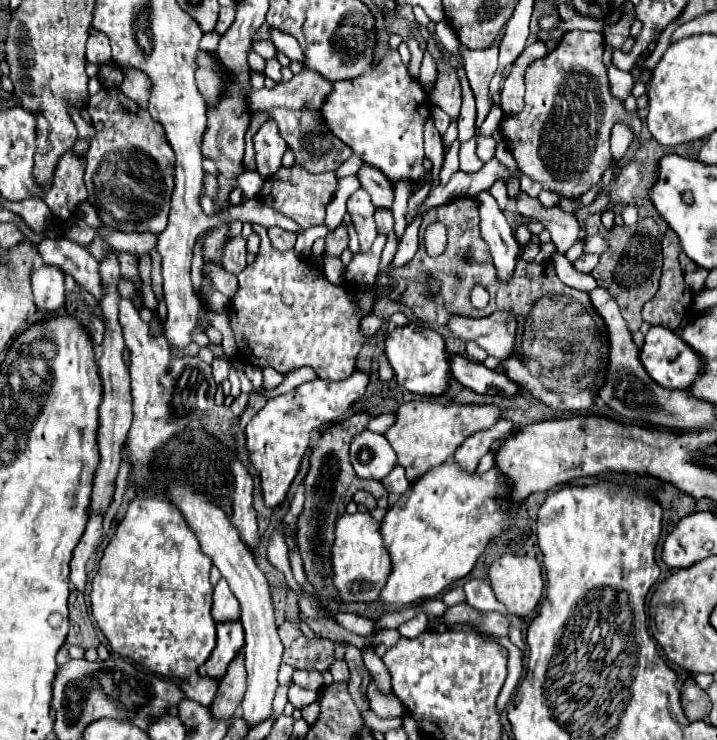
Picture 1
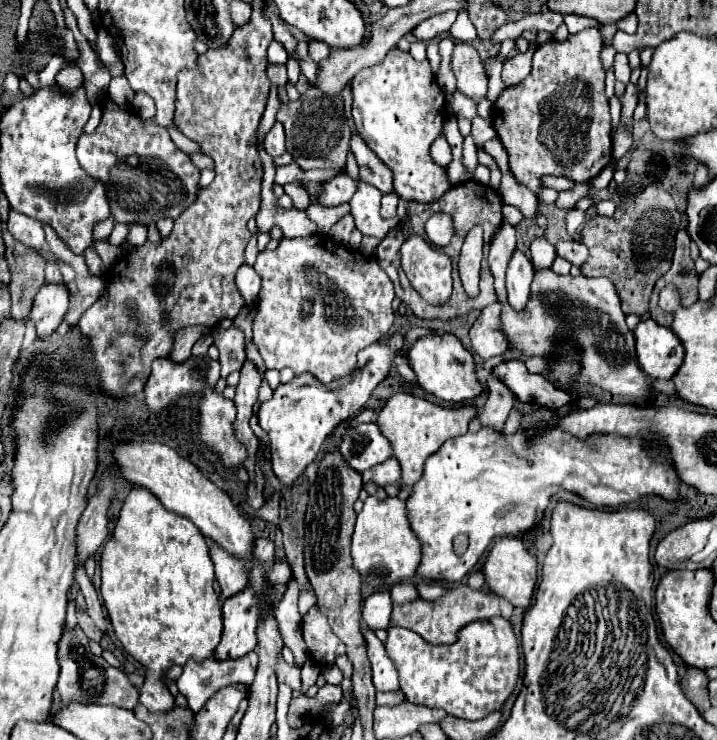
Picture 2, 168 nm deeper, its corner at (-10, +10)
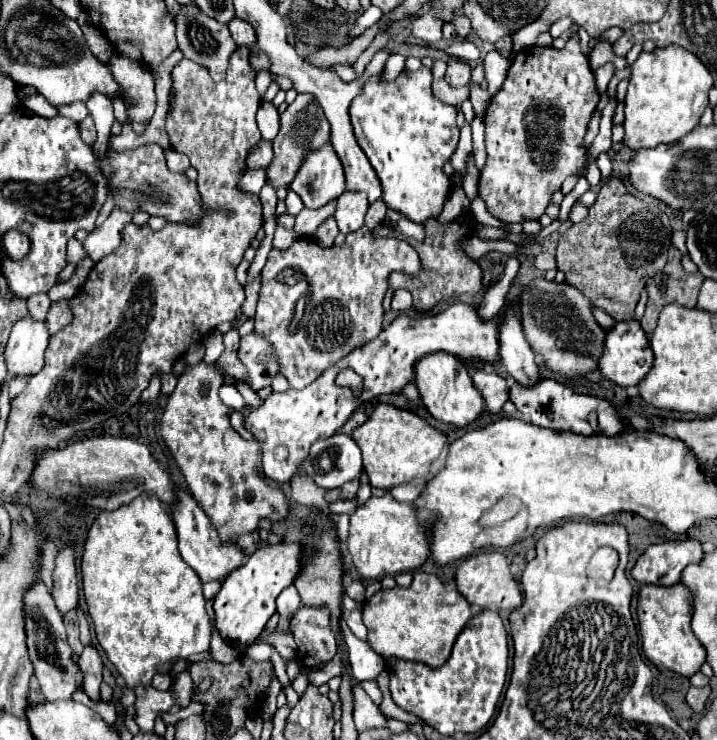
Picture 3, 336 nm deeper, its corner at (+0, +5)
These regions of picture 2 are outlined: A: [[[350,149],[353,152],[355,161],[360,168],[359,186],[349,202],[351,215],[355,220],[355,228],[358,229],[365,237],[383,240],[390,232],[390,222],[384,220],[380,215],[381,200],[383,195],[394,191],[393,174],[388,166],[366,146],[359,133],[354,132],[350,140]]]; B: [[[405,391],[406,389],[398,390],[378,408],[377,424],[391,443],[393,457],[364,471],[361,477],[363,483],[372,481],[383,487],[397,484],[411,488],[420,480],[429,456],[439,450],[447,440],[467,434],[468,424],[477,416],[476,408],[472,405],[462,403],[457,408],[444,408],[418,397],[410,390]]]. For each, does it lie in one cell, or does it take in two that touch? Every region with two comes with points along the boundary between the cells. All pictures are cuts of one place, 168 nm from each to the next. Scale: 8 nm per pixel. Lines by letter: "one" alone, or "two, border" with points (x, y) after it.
A: two, border (360, 181), (370, 183), (383, 194)
B: two, border (392, 457), (399, 464), (401, 484)

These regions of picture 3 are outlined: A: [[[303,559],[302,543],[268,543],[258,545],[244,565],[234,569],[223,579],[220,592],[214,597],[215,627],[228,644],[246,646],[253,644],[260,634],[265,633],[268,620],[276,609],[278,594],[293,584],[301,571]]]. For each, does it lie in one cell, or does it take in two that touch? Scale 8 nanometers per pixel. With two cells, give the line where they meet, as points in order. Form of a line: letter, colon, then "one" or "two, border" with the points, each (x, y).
A: one

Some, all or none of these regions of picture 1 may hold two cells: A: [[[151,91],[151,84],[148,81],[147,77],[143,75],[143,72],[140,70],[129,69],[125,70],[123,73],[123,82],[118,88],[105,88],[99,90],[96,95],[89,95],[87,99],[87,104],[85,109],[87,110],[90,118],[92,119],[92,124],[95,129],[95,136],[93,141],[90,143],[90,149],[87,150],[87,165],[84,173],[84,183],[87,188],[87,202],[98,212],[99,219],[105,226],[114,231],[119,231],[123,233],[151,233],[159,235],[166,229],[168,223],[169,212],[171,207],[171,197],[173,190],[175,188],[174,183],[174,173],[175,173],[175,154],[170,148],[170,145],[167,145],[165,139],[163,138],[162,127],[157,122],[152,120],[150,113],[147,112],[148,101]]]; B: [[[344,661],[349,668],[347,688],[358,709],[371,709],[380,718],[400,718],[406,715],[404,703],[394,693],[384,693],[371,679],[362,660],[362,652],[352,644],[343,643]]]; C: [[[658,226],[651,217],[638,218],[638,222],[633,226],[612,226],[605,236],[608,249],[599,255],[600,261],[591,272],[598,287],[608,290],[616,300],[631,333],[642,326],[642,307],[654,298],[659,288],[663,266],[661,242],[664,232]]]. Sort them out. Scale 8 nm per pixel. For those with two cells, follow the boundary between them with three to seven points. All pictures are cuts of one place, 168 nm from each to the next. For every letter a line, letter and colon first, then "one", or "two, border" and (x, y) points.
A: two, border (120, 88), (130, 99), (146, 110)
B: two, border (372, 680), (366, 689), (370, 708)
C: one

